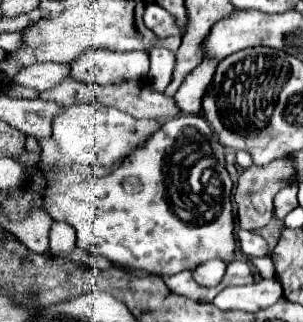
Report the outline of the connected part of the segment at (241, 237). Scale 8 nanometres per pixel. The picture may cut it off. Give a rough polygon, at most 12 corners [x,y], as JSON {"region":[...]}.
{"region":[[238,231],[248,257],[270,257],[268,241],[256,231]]}

